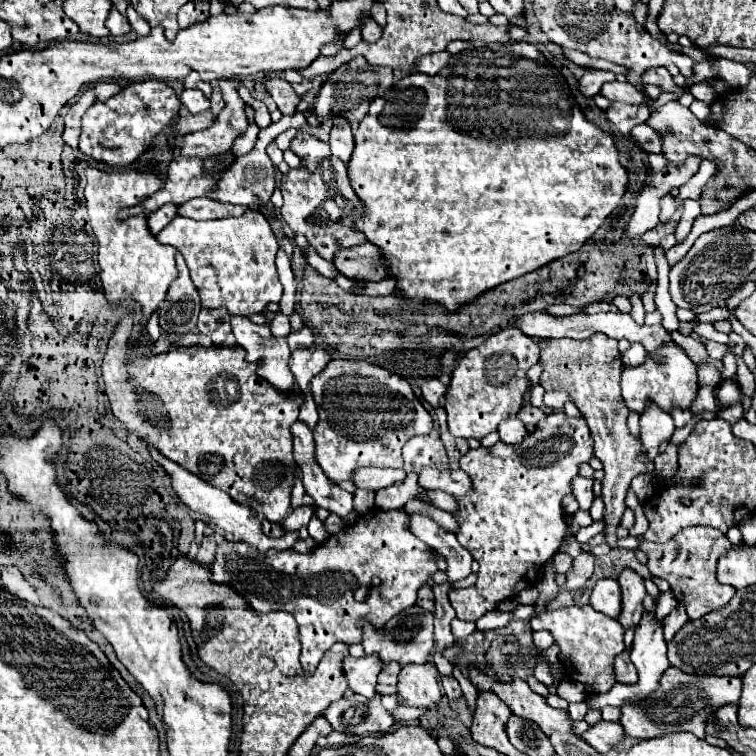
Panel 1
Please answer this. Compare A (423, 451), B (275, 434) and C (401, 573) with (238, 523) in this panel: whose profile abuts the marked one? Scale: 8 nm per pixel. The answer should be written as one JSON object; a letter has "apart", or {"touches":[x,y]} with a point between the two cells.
{"A":"apart","B":{"touches":[200,478]},"C":{"touches":[254,546]}}

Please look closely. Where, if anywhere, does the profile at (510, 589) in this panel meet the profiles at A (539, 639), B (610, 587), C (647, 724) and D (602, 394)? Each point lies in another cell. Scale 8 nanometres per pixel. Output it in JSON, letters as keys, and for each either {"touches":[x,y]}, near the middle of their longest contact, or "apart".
{"A":"apart","B":"apart","C":"apart","D":{"touches":[590,433]}}

